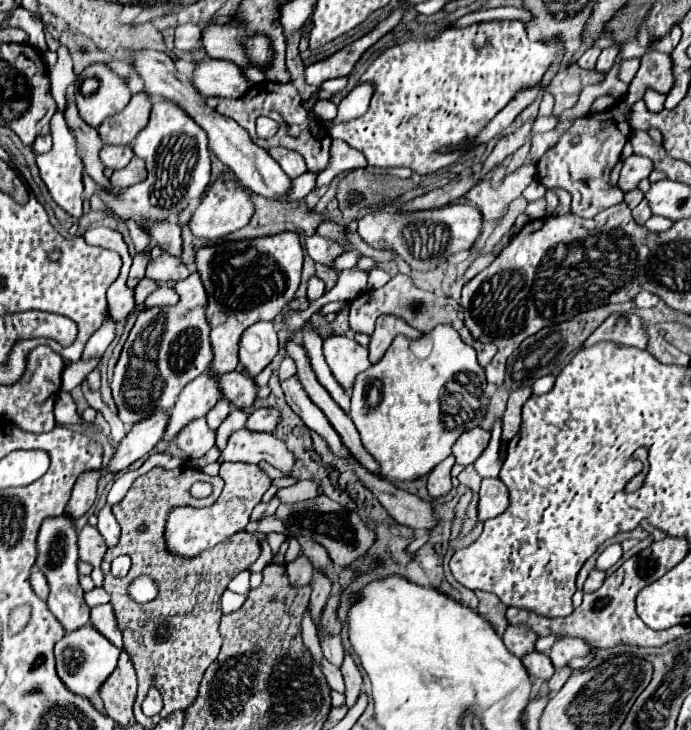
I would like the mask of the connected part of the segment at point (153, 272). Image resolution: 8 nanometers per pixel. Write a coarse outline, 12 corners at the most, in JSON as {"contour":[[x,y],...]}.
{"contour":[[159,255],[147,265],[145,277],[181,281],[189,275],[179,257]]}

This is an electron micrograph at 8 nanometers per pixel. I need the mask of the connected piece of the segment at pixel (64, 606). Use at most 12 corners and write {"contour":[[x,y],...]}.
{"contour":[[71,515],[47,517],[37,567],[49,583],[47,607],[75,631],[89,623],[77,573]]}

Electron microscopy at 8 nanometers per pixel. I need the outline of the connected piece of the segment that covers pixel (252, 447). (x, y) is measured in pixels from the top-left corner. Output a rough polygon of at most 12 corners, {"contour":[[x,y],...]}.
{"contour":[[240,429],[218,462],[267,461],[291,477],[295,457],[271,433]]}

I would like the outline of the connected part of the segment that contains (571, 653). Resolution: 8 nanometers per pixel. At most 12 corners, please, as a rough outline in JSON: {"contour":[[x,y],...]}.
{"contour":[[557,639],[551,647],[555,669],[591,651],[581,639]]}

